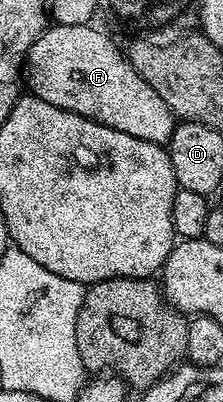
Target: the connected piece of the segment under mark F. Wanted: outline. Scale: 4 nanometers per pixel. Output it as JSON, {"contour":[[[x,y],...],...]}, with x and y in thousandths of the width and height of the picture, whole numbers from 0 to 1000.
{"contour":[[[233,57],[175,87],[121,127],[112,152],[112,209],[139,216],[135,236],[543,323],[543,333],[744,361],[794,306],[785,281],[740,264],[722,234],[614,184],[556,122],[529,119],[453,72],[417,67],[404,57],[327,65]]]}

